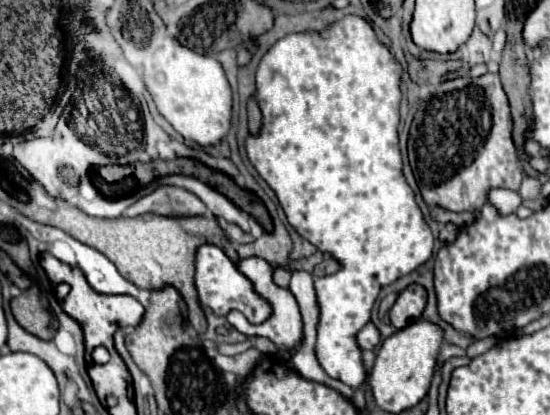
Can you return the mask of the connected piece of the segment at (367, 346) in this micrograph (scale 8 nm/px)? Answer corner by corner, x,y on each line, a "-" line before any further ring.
369,322
359,334
357,334
357,342
361,346
361,350
373,350
379,344
379,332
373,326
373,322

